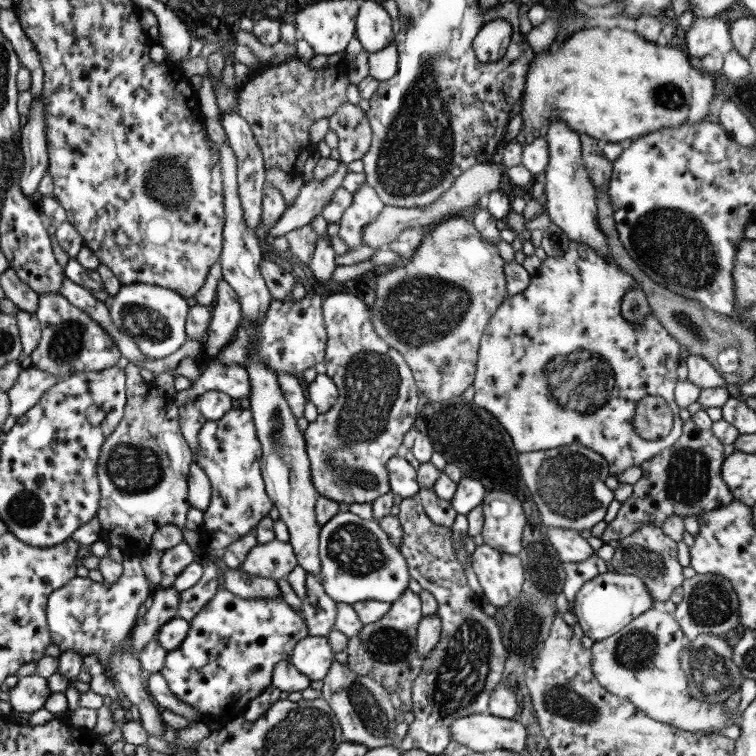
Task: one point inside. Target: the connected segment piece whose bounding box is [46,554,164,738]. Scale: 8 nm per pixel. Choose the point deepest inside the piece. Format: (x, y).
(84, 616)

